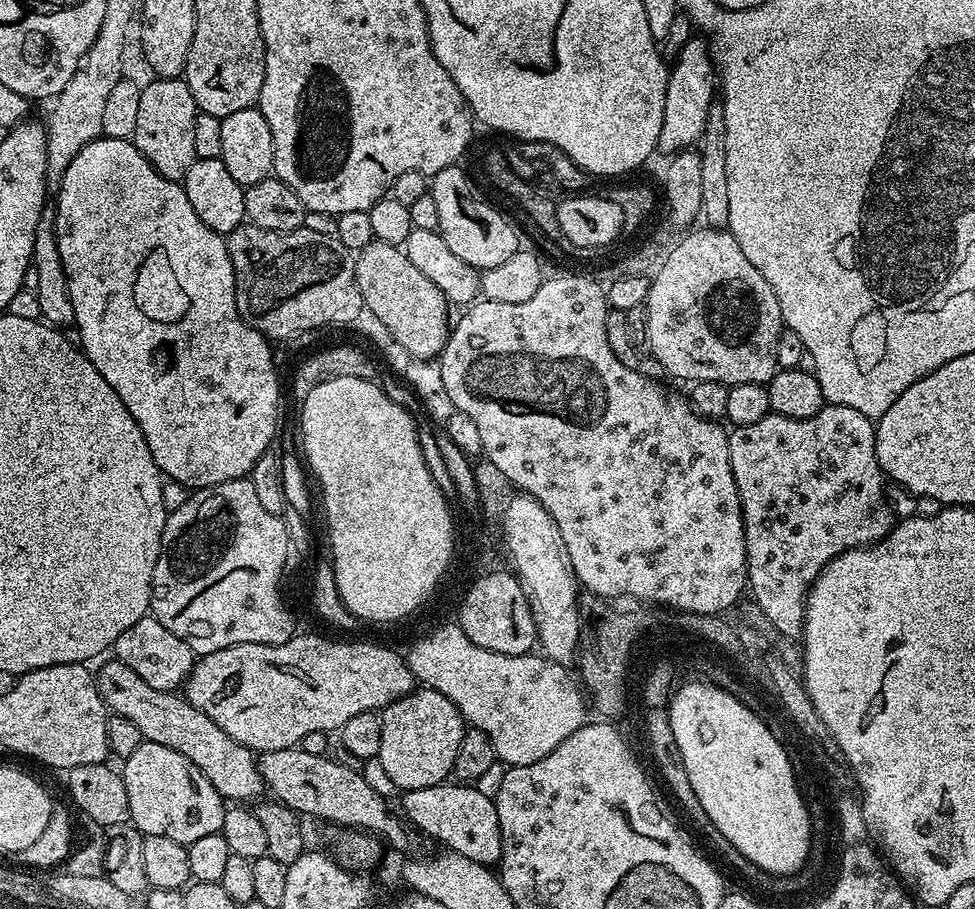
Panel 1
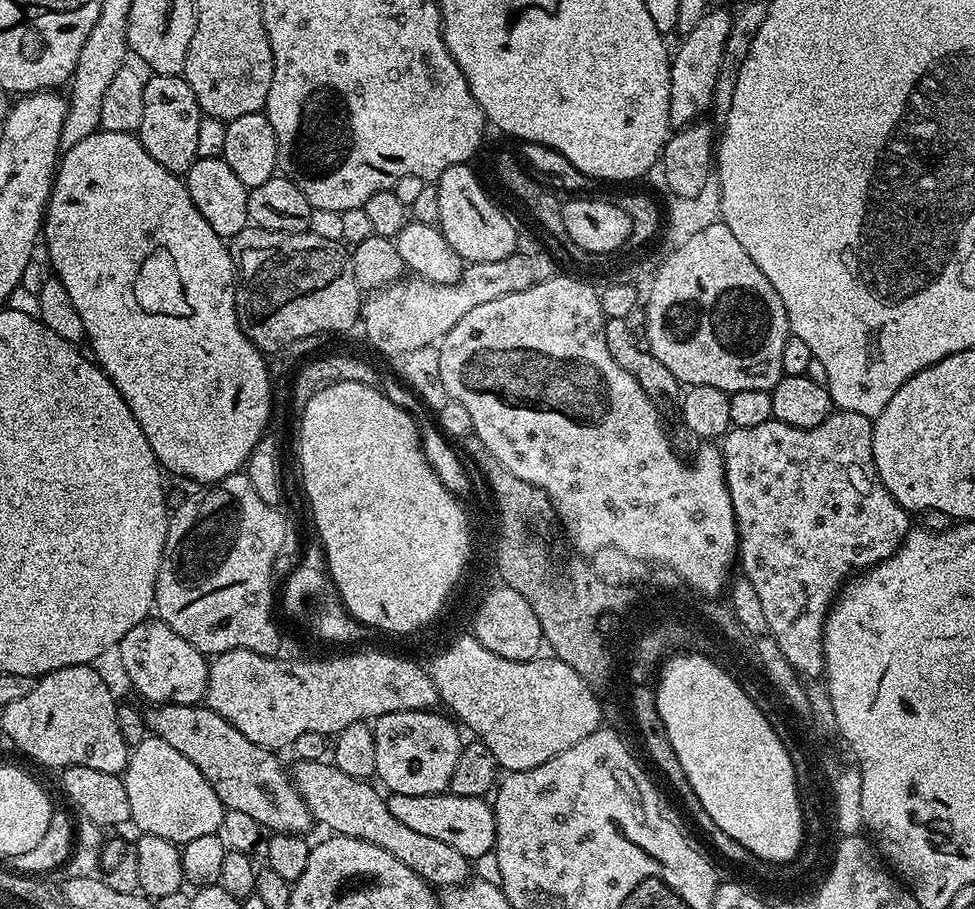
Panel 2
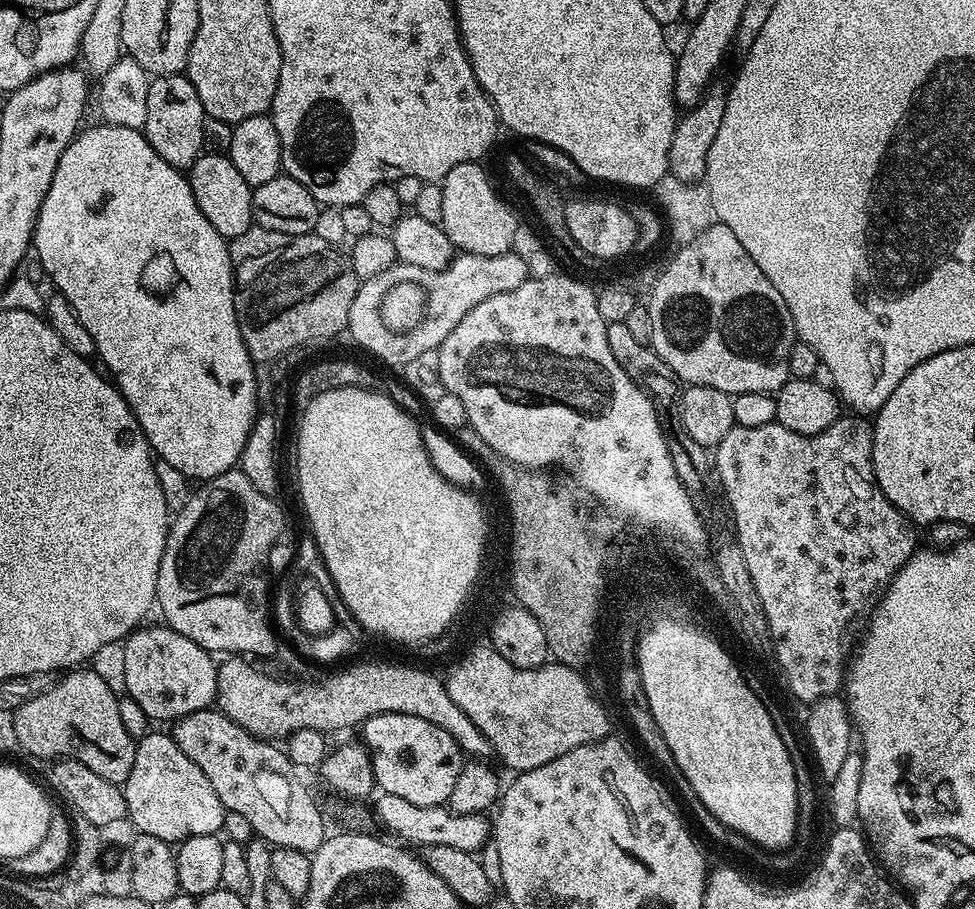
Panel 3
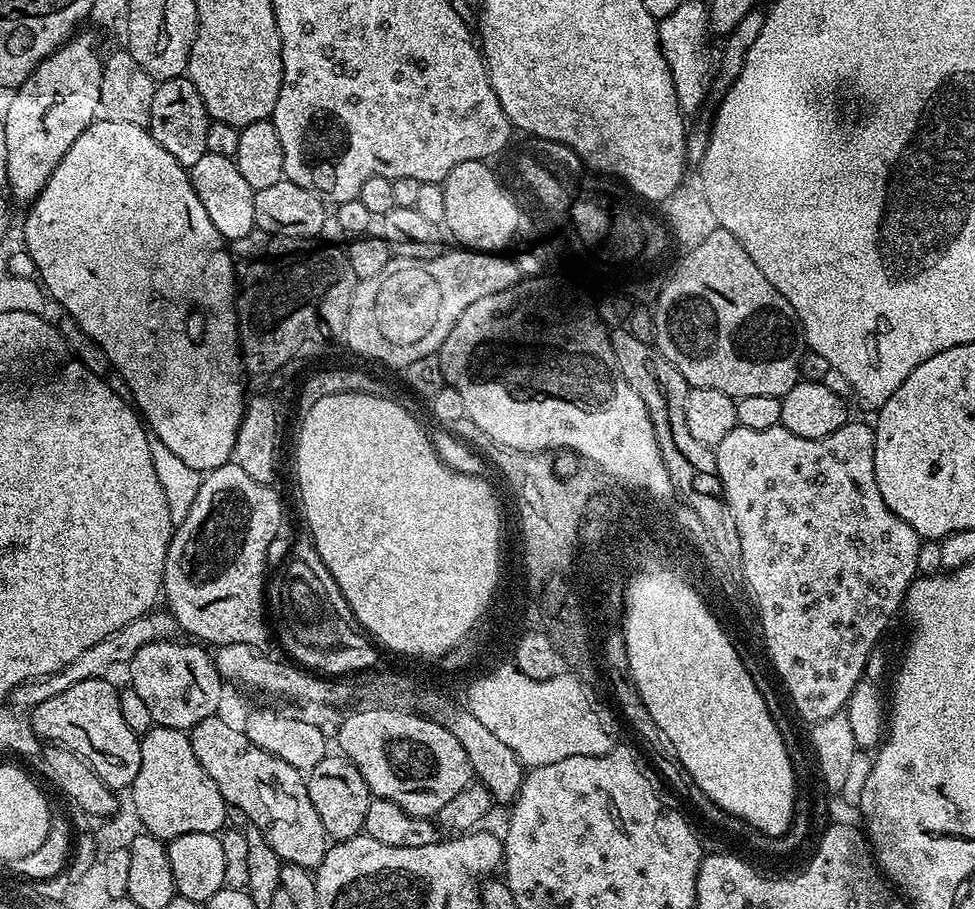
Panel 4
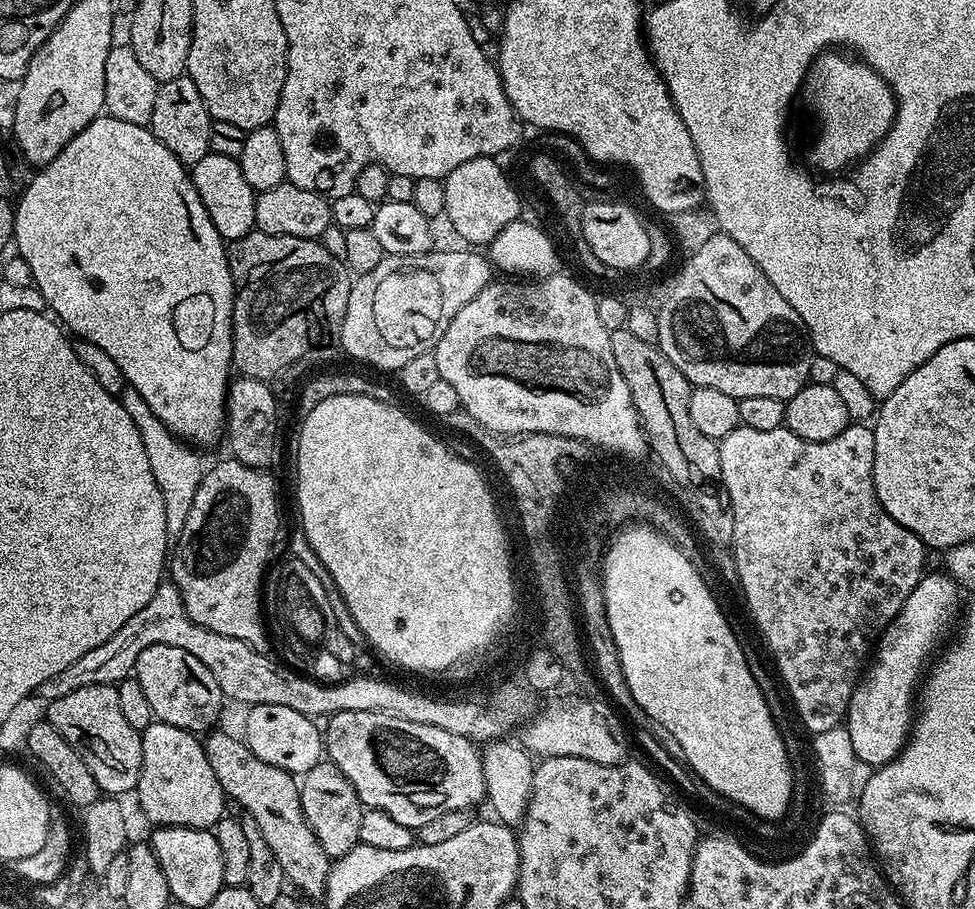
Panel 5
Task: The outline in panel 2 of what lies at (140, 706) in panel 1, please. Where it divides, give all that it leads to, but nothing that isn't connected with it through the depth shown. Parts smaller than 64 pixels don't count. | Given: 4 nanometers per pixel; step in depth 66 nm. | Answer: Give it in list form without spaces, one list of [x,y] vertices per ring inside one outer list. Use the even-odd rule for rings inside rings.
[[[161,704],[146,712],[146,728],[151,735],[162,738],[182,758],[194,762],[210,782],[214,794],[227,810],[242,810],[258,822],[261,829],[272,834],[304,834],[314,824],[306,802],[297,792],[289,773],[284,773],[275,751],[263,748],[242,734],[222,714],[199,704]]]

